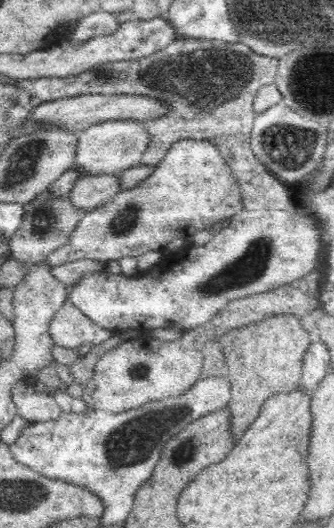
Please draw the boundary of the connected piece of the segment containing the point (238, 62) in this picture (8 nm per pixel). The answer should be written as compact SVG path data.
M176 39L168 47L142 59L115 61L103 63L90 68L84 73L70 77L45 77L38 79L23 79L17 81L17 87L27 91L31 97L38 97L40 101L49 102L62 98L74 98L78 95L141 95L163 99L169 105L165 116L140 121L148 132L150 143L147 145L146 156L142 157L144 165L156 165L162 161L169 147L181 139L208 140L217 145L217 150L225 159L225 163L232 172L234 179L240 184L243 197L243 207L246 210L264 210L274 208L287 210L295 203L290 201L288 187L267 170L254 157L250 149L250 137L257 113L253 108L253 101L261 87L275 81L279 70L279 59L257 55L244 44L219 42L218 40Z

